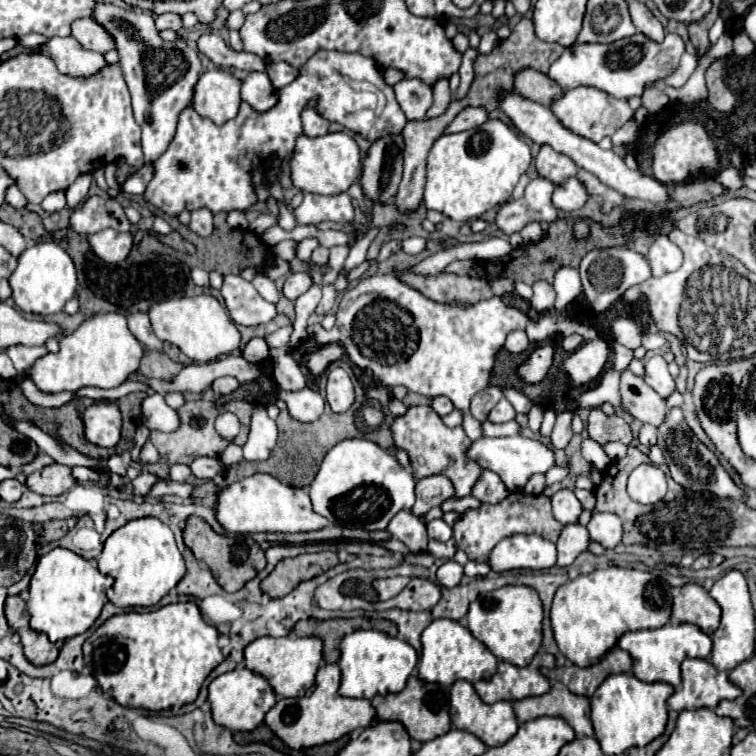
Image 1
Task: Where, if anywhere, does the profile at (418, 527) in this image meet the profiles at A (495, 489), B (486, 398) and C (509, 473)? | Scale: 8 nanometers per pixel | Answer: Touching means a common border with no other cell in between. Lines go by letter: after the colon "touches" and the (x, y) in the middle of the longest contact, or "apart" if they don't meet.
A: apart
B: apart
C: apart

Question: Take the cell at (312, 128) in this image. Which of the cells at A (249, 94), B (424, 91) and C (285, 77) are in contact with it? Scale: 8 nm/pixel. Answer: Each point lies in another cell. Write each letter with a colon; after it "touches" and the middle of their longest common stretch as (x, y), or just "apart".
A: apart
B: apart
C: apart

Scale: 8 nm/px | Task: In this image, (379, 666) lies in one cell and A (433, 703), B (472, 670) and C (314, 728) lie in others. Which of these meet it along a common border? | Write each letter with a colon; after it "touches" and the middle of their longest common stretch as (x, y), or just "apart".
A: touches (394, 692)
B: touches (418, 662)
C: touches (344, 695)

